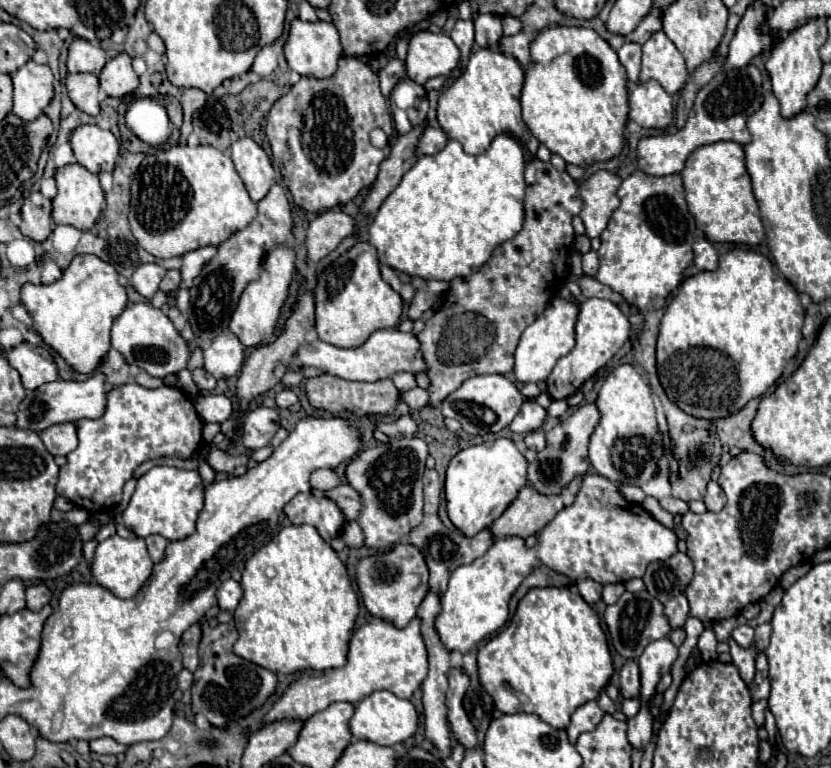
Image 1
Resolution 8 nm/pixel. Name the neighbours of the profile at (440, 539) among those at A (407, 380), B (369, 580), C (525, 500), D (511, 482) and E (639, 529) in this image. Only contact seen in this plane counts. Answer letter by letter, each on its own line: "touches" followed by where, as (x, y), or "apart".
A: apart
B: touches (423, 558)
C: touches (491, 531)
D: touches (470, 536)
E: touches (464, 564)

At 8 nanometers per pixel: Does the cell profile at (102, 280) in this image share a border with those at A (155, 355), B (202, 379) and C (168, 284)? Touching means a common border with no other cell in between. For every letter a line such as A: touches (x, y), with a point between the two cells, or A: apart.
A: touches (113, 323)
B: apart
C: apart

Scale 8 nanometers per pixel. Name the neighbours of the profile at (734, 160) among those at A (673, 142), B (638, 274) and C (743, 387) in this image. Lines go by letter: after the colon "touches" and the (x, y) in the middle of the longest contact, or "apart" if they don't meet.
A: touches (708, 144)
B: touches (686, 203)
C: touches (747, 247)

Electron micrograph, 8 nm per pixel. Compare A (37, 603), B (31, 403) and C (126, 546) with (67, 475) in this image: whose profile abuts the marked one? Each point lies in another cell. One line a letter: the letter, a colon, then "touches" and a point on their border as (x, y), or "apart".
A: apart
B: touches (103, 411)
C: apart

